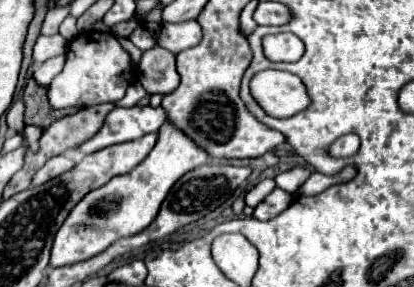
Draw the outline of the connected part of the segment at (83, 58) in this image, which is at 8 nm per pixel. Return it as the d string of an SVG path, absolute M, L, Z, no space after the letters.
M89 30L71 40L67 50L67 62L61 74L57 74L49 86L49 102L53 108L69 106L93 106L101 102L119 102L125 96L129 84L137 78L131 54L121 46L117 36L109 32Z

